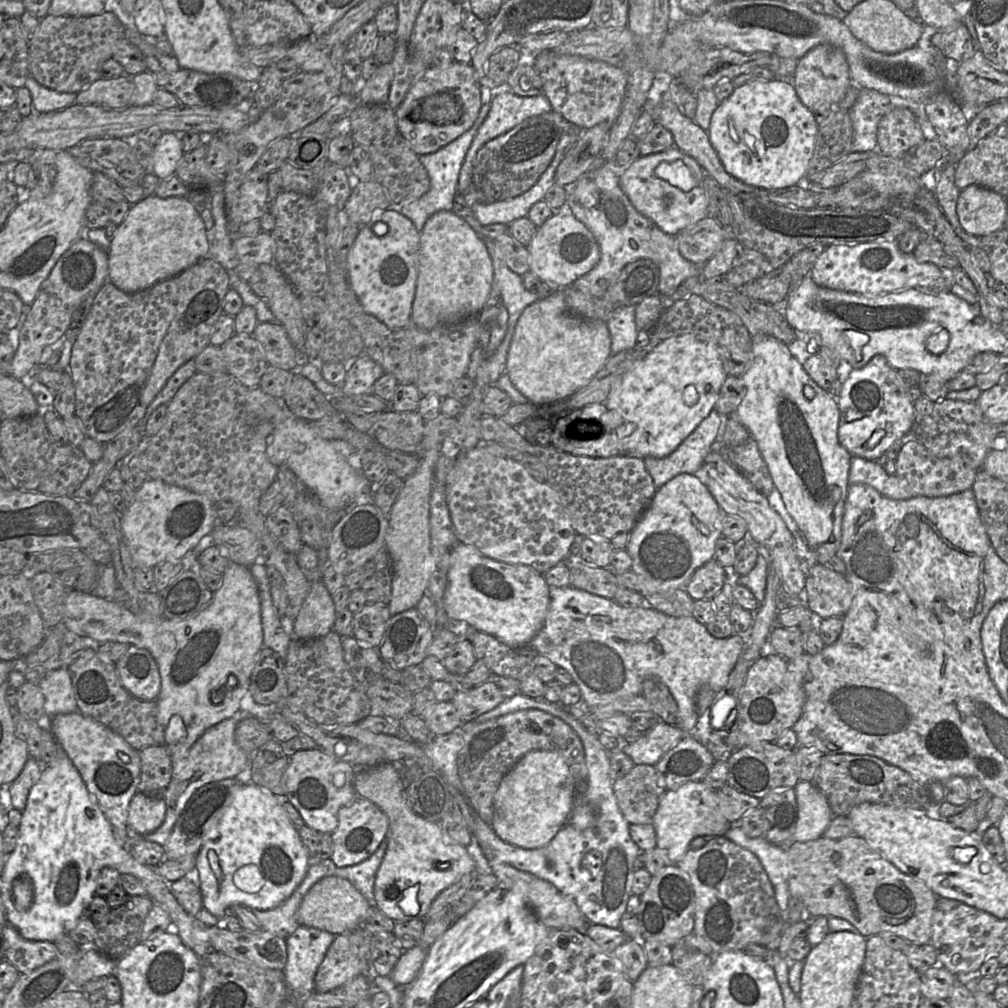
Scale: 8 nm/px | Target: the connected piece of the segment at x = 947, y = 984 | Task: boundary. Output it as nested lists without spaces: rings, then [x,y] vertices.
[[[944,966],[918,971],[922,998],[948,1000],[956,981],[963,984],[972,978],[974,974],[953,974]]]

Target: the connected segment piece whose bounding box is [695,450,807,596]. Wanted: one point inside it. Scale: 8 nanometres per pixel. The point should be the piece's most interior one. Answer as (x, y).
(735, 495)

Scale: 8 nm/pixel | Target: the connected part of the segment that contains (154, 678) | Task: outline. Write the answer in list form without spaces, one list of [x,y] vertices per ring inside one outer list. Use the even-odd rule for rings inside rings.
[[[131,645],[115,663],[123,687],[140,700],[155,701],[161,690],[159,667],[152,654]]]

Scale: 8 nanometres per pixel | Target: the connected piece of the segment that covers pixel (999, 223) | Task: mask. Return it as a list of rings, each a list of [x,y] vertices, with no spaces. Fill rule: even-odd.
[[[978,185],[961,190],[957,202],[960,224],[968,234],[983,237],[1001,230],[1007,218],[1007,199]]]

